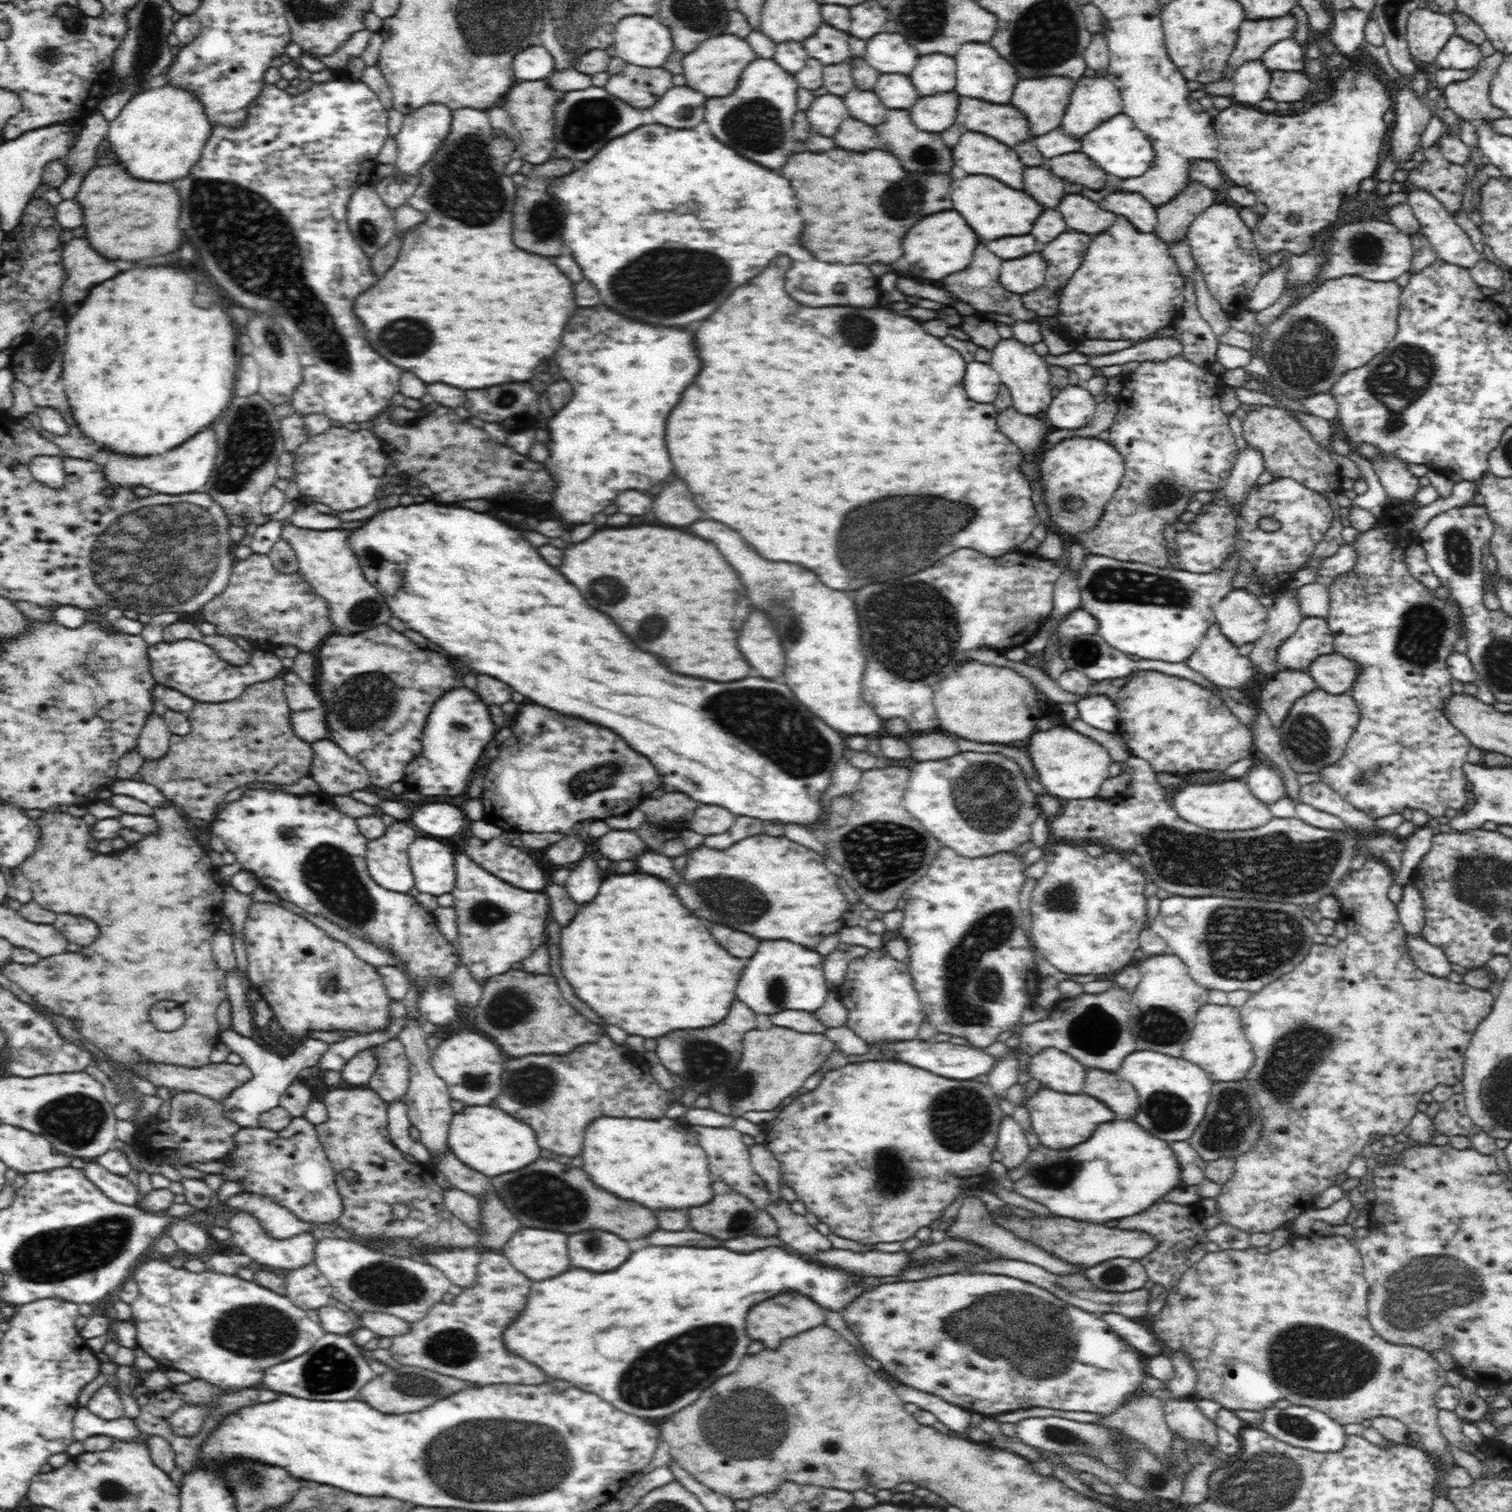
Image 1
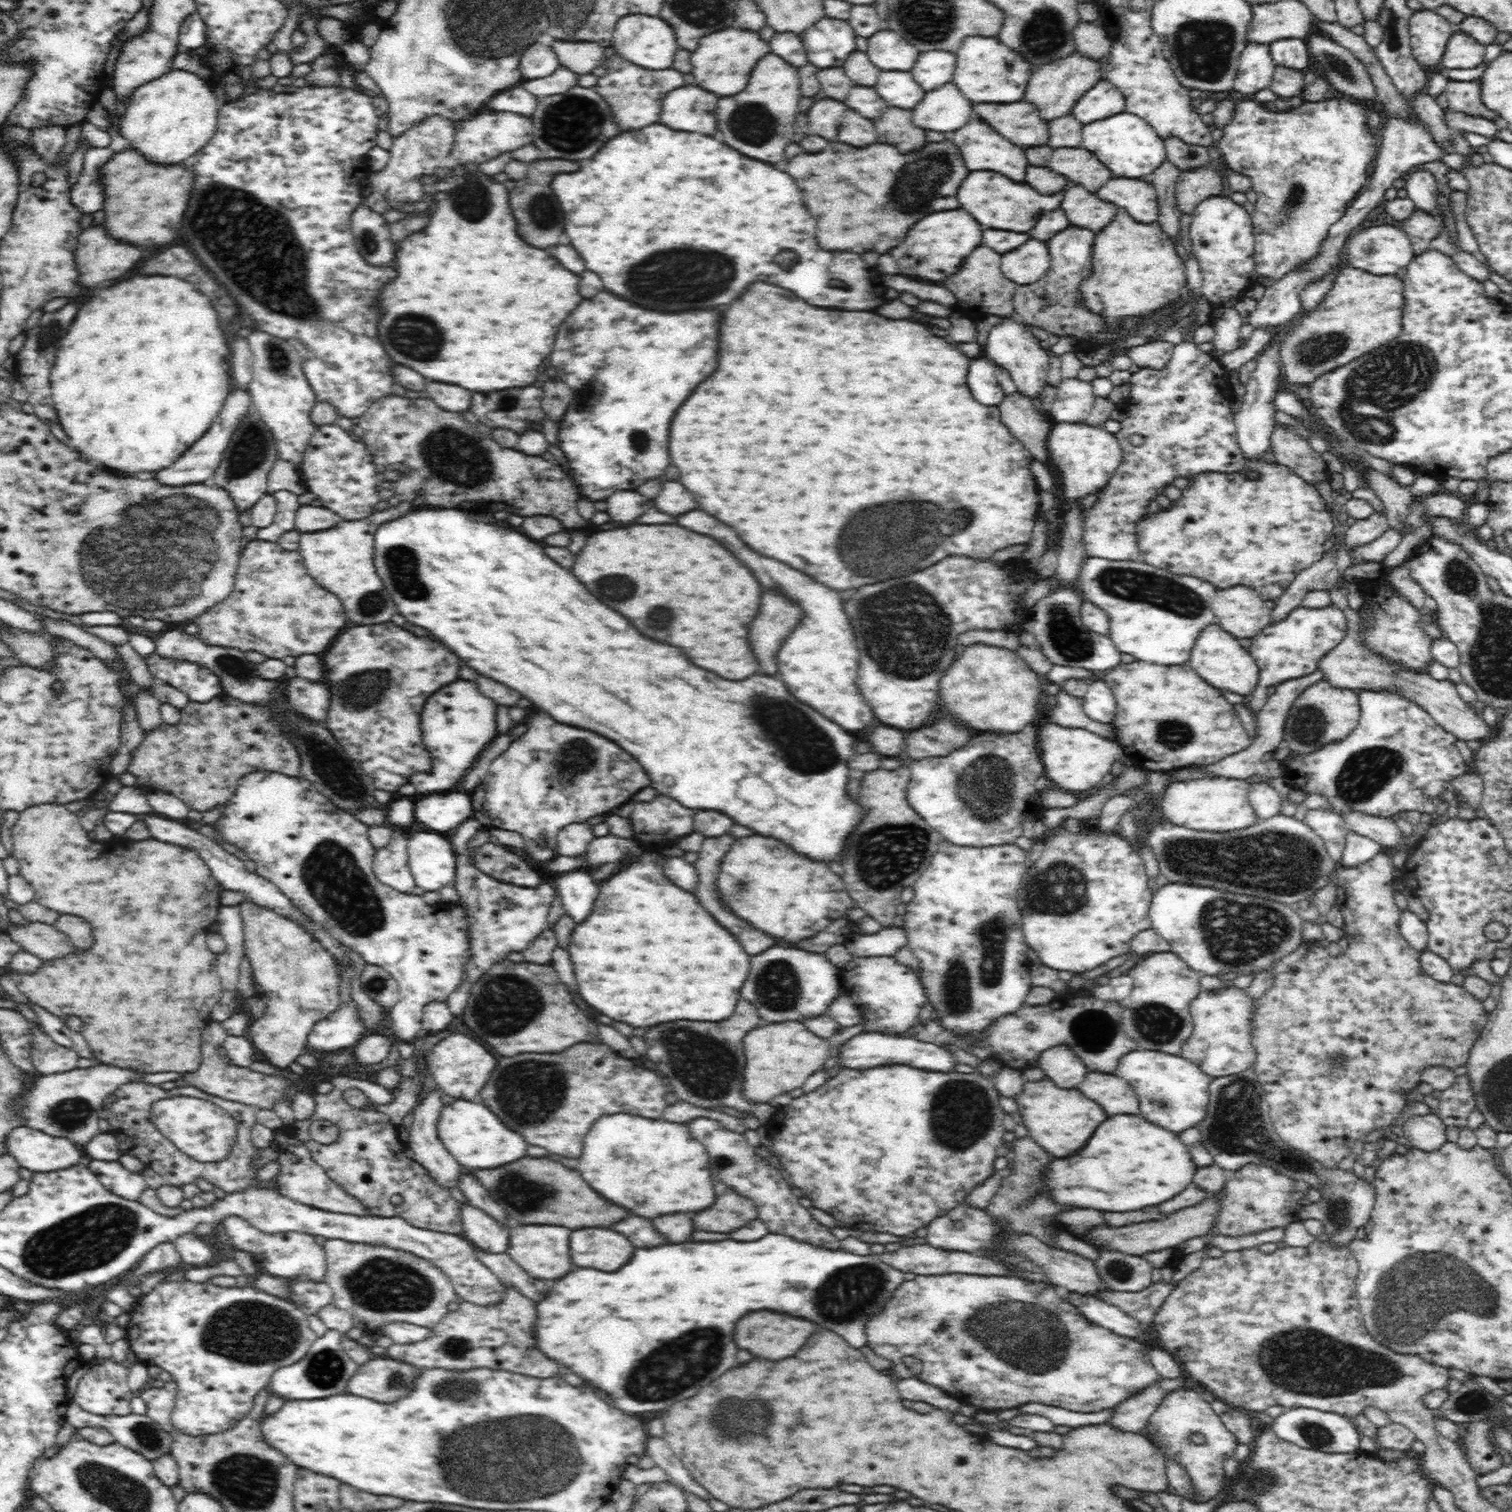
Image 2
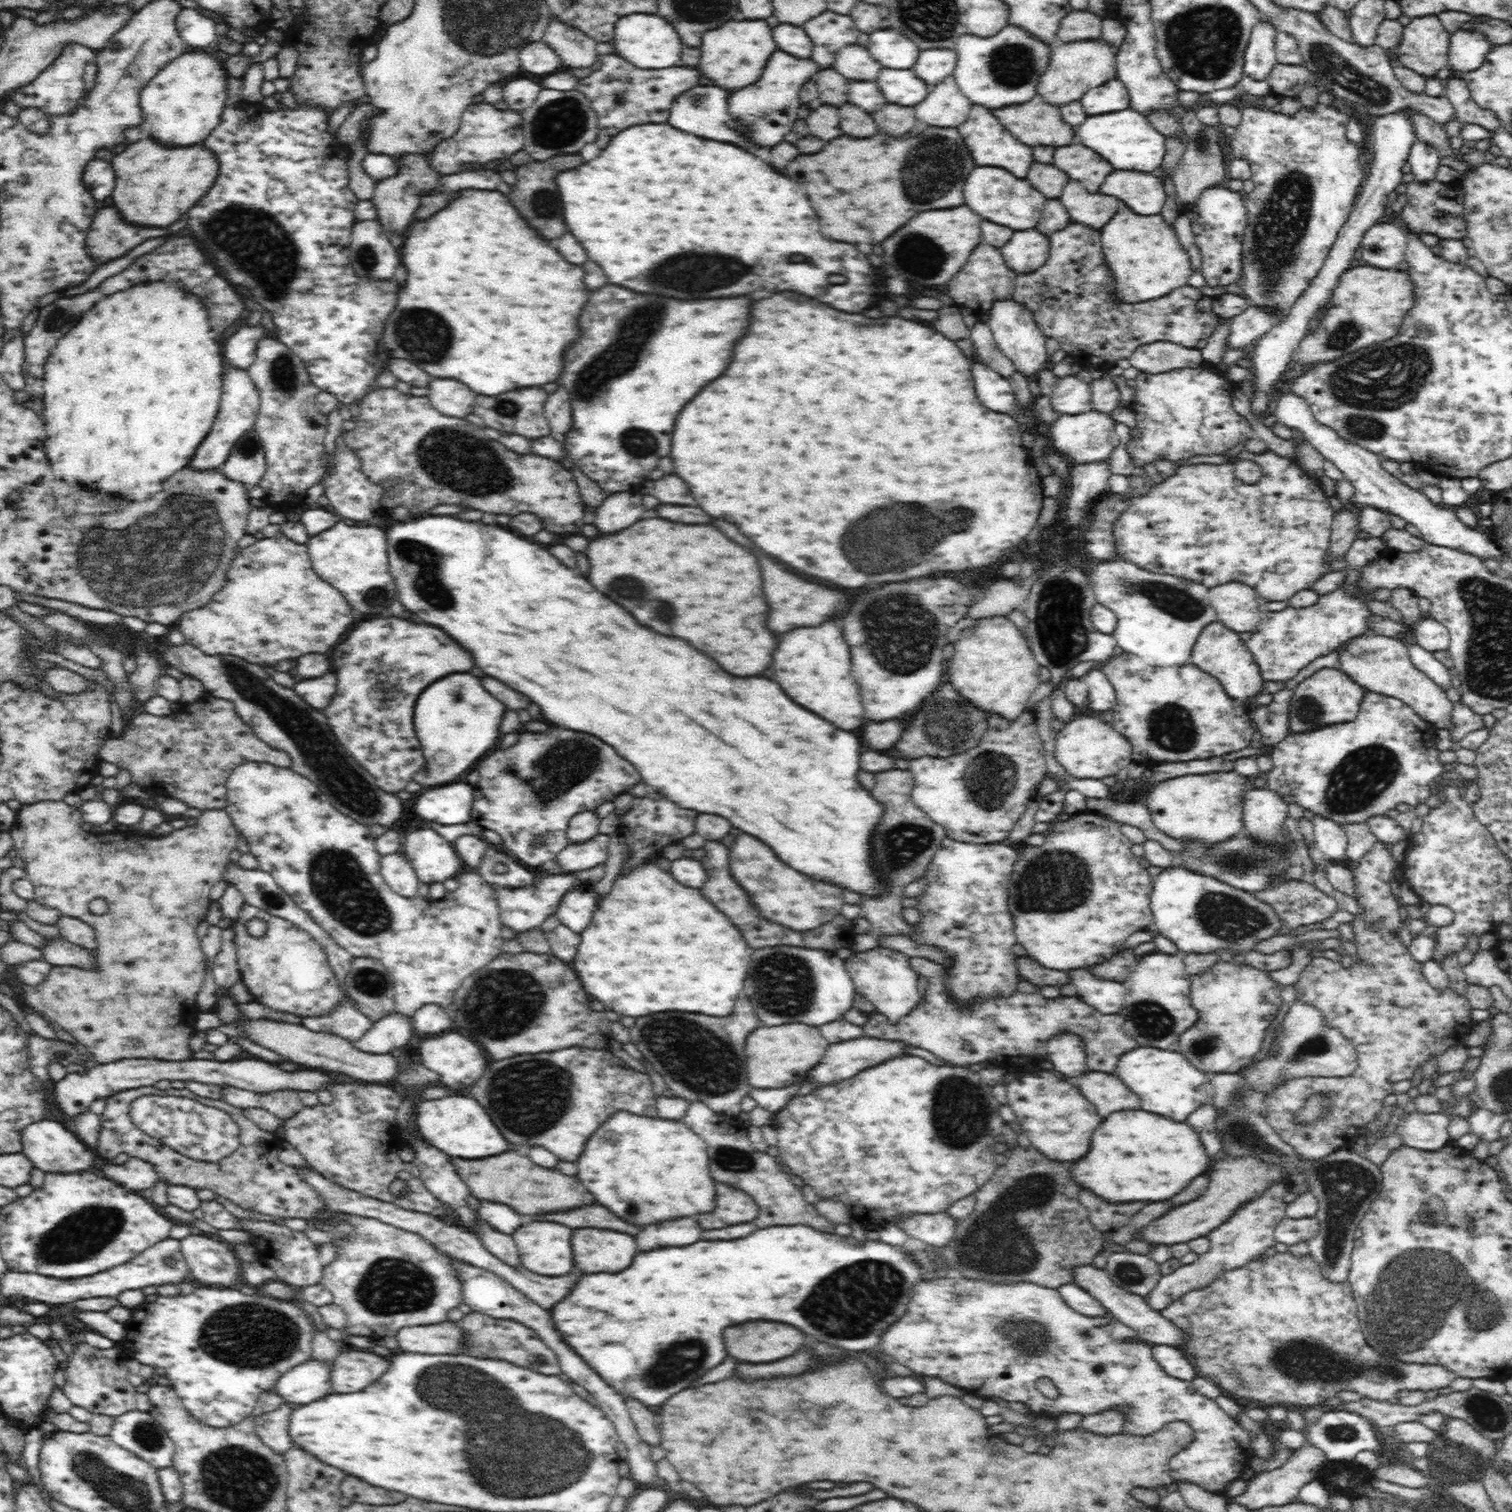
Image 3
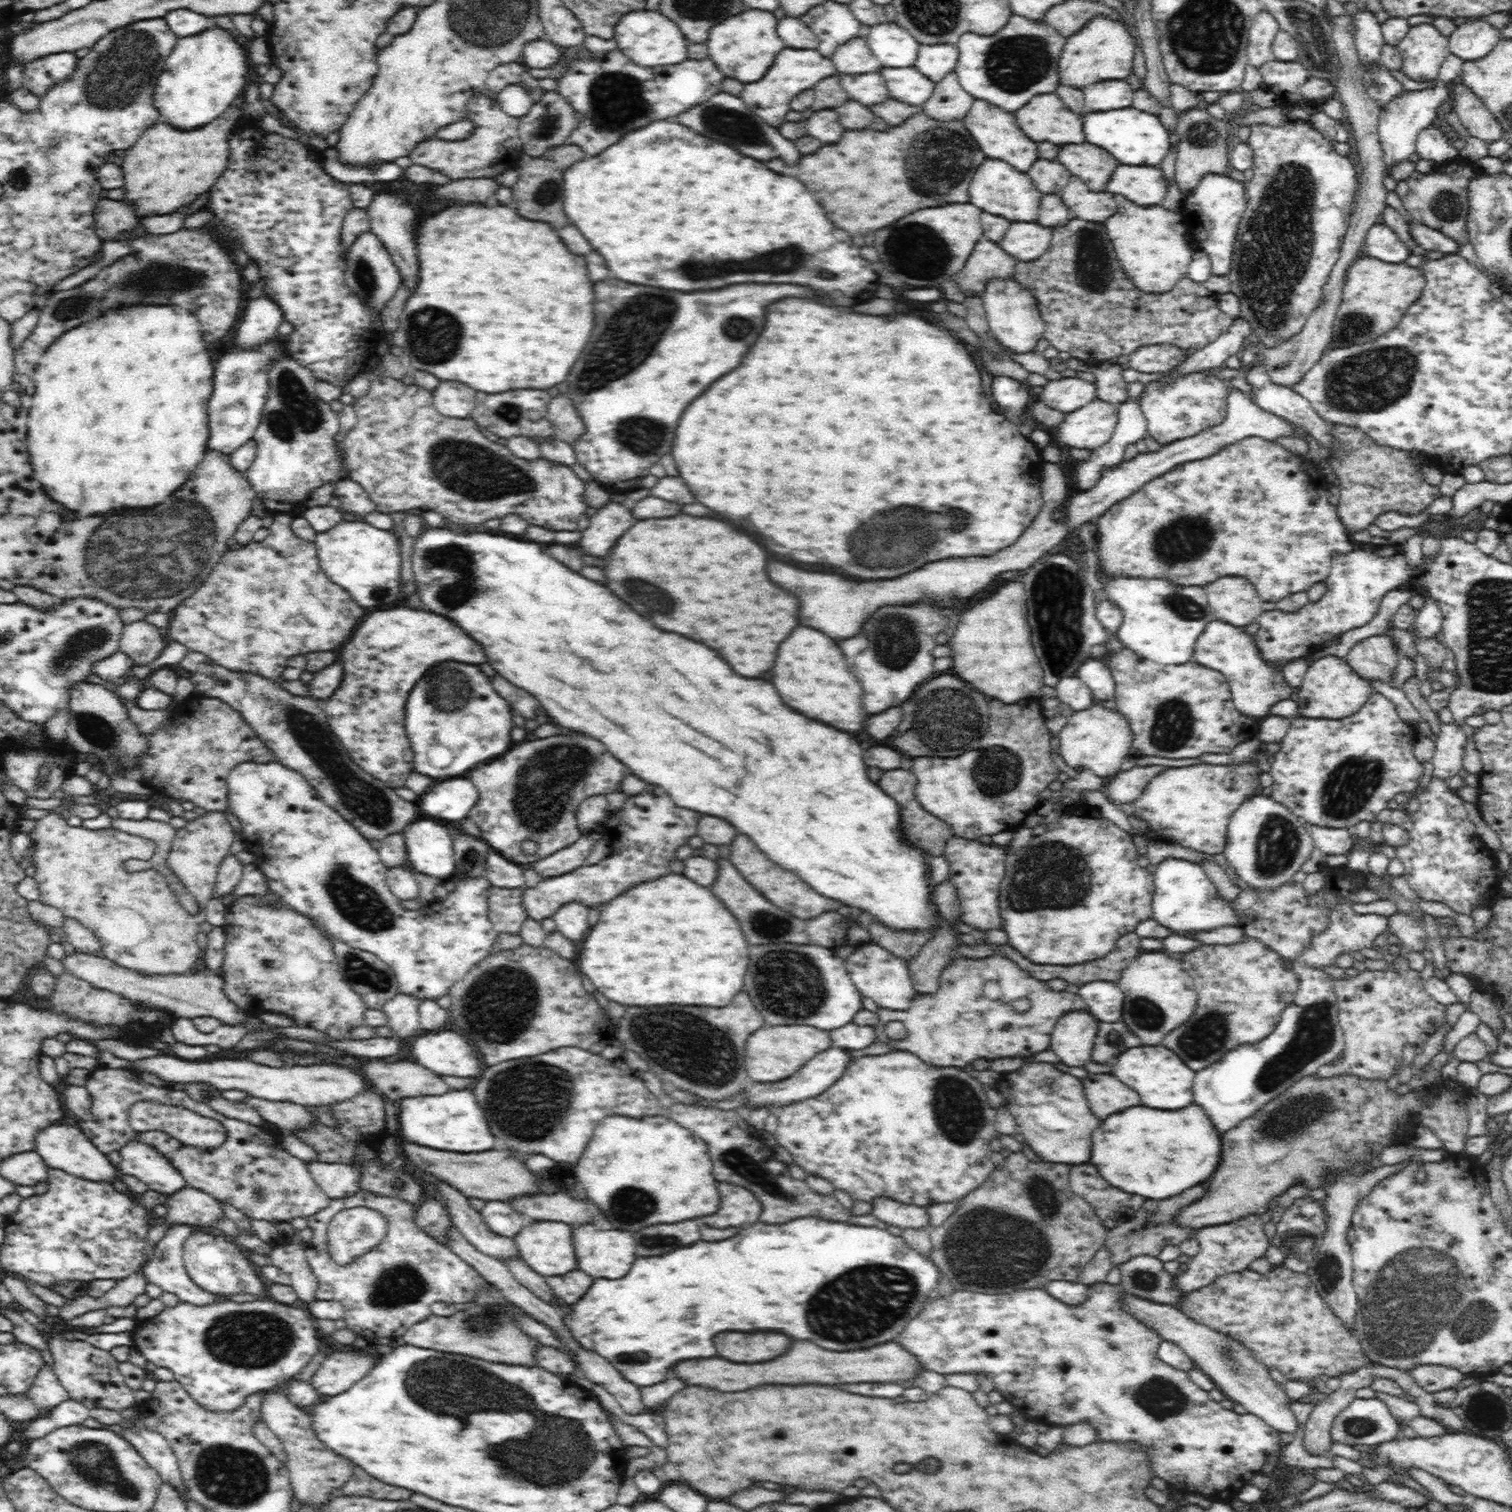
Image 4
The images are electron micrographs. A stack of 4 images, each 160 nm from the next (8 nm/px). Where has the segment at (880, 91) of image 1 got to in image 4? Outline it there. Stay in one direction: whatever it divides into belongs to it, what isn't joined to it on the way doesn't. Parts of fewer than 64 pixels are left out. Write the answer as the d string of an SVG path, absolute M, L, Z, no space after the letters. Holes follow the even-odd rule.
M915 66L910 68L884 68L882 76L886 80L892 98L920 106L932 96L935 82L926 78Z

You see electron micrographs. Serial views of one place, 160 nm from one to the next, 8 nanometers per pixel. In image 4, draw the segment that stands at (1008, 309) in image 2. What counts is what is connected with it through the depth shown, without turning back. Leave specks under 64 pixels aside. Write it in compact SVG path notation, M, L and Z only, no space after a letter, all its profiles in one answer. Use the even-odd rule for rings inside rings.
M982 240L976 244L964 268L949 279L957 283L964 296L976 295L981 298L990 280L994 278L1014 279L1016 263L1017 259L1006 254L998 244L990 240Z

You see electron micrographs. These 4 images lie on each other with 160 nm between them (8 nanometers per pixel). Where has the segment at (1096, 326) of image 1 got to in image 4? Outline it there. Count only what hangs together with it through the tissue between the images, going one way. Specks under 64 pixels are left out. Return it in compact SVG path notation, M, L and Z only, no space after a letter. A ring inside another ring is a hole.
M1114 196L1118 202L1118 212L1106 220L1108 236L1118 252L1118 258L1140 288L1148 295L1162 295L1172 291L1176 284L1187 277L1186 266L1193 259L1193 246L1186 244L1189 225L1183 221L1181 213L1169 211L1162 204L1150 208L1134 208L1124 196Z

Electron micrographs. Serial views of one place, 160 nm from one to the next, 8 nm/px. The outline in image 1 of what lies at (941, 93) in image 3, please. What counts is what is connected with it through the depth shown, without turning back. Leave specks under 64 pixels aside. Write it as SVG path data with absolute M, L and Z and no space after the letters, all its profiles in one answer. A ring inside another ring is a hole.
M948 92L946 96L920 98L912 108L910 116L918 130L942 132L954 124L954 104L958 104L958 94Z

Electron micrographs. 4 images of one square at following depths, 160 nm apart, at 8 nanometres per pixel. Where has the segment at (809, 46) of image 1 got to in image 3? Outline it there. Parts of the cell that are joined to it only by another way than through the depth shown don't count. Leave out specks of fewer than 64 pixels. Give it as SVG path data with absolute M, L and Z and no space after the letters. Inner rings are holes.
M830 10L821 13L807 20L802 28L814 42L812 60L818 60L820 66L828 66L834 62L836 50L858 42L860 32L849 15L840 16Z

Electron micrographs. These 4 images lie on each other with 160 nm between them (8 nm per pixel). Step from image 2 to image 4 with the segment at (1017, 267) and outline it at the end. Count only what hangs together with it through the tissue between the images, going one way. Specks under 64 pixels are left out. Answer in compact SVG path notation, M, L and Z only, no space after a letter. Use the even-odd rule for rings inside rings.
M1036 222L1010 224L1008 232L1000 240L1000 246L1017 262L1029 263L1043 256L1050 247L1052 228L1040 226Z

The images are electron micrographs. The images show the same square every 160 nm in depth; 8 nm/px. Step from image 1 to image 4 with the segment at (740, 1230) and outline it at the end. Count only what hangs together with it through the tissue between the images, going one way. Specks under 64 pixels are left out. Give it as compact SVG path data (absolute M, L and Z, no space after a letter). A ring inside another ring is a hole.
M718 1184L720 1190L720 1210L712 1216L704 1216L702 1220L712 1228L728 1228L728 1226L742 1226L758 1222L762 1212L762 1204L756 1196L740 1186L734 1184Z

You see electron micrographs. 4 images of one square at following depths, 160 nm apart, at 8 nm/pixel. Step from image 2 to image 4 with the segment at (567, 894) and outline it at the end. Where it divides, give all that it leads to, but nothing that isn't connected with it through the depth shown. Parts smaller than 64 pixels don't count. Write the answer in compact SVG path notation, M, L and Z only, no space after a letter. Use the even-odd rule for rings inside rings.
M566 903L551 918L556 923L556 930L568 940L580 943L582 936L588 932L588 906L585 904Z

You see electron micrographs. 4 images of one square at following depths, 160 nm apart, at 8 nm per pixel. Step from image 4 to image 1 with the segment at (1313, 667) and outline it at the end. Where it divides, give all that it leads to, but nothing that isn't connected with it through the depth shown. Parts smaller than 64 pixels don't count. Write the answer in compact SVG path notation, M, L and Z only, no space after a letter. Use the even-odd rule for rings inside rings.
M1315 688L1301 697L1288 712L1287 718L1278 728L1282 748L1286 753L1290 768L1296 773L1318 773L1341 760L1342 753L1359 722L1356 701L1349 693L1330 695L1322 689Z

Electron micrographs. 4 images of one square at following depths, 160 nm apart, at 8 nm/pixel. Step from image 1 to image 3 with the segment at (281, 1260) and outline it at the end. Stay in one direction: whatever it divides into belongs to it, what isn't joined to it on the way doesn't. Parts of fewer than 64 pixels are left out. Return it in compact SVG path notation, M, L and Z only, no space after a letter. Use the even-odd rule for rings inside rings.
M239 1219L239 1227L234 1229L246 1231L251 1237L251 1245L257 1250L259 1262L274 1270L276 1280L291 1285L295 1289L320 1283L323 1268L336 1258L334 1241L323 1246L315 1246L304 1231L294 1231L285 1225L278 1226L278 1224L269 1223L266 1219L262 1222L254 1219Z

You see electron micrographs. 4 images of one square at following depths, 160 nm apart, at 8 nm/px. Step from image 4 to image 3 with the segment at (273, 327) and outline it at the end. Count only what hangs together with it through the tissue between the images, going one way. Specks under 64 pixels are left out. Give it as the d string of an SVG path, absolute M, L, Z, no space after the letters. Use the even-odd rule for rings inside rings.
M242 326L238 332L234 332L224 348L224 356L228 358L230 367L248 370L254 363L255 345L260 337L268 336L264 326Z

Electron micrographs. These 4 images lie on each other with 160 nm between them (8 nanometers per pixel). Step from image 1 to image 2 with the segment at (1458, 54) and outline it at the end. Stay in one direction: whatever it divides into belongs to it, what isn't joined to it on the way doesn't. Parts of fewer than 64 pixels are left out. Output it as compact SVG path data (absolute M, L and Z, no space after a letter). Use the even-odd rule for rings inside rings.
M1456 29L1445 46L1441 63L1445 68L1478 68L1485 52L1486 45Z

